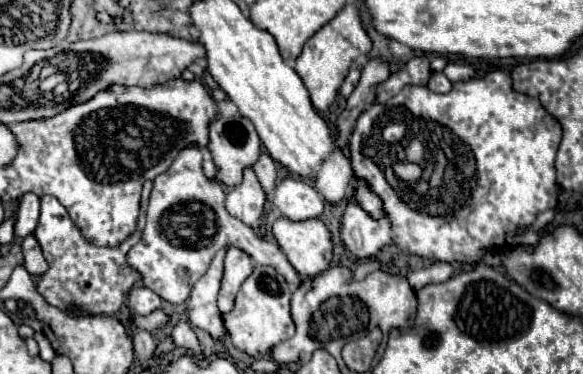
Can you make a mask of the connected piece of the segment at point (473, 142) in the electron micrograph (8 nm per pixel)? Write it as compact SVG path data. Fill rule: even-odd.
M491 71L483 77L473 77L469 81L457 81L453 83L453 89L449 93L433 93L427 87L415 87L415 85L407 85L401 89L401 93L393 95L389 101L385 103L373 103L371 107L367 107L359 119L357 125L351 133L349 139L349 151L351 151L351 169L355 173L355 177L359 181L365 181L369 185L369 189L381 197L383 201L383 217L375 219L371 217L365 209L361 209L361 205L357 203L355 197L351 197L347 201L347 207L343 211L341 217L341 241L345 243L345 247L359 259L363 257L373 257L377 251L381 251L385 245L395 245L399 247L403 253L407 255L419 255L425 259L433 259L433 261L459 261L459 263L473 263L479 259L479 255L483 253L483 249L495 249L505 245L505 235L507 233L515 233L517 225L531 225L535 221L535 217L547 209L553 209L557 205L557 181L555 181L555 155L557 155L557 147L561 143L561 125L557 123L555 117L551 117L537 99L519 93L513 89L513 81L507 73L503 71ZM413 151L413 163L409 161L407 153ZM429 151L429 189L417 189L417 183L423 179L425 173L425 159Z

